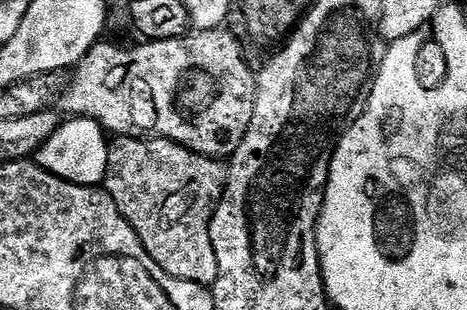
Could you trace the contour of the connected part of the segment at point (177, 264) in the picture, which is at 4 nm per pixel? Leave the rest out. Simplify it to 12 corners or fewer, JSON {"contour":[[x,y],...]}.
{"contour":[[121,136],[105,191],[178,280],[211,286],[227,168]]}

